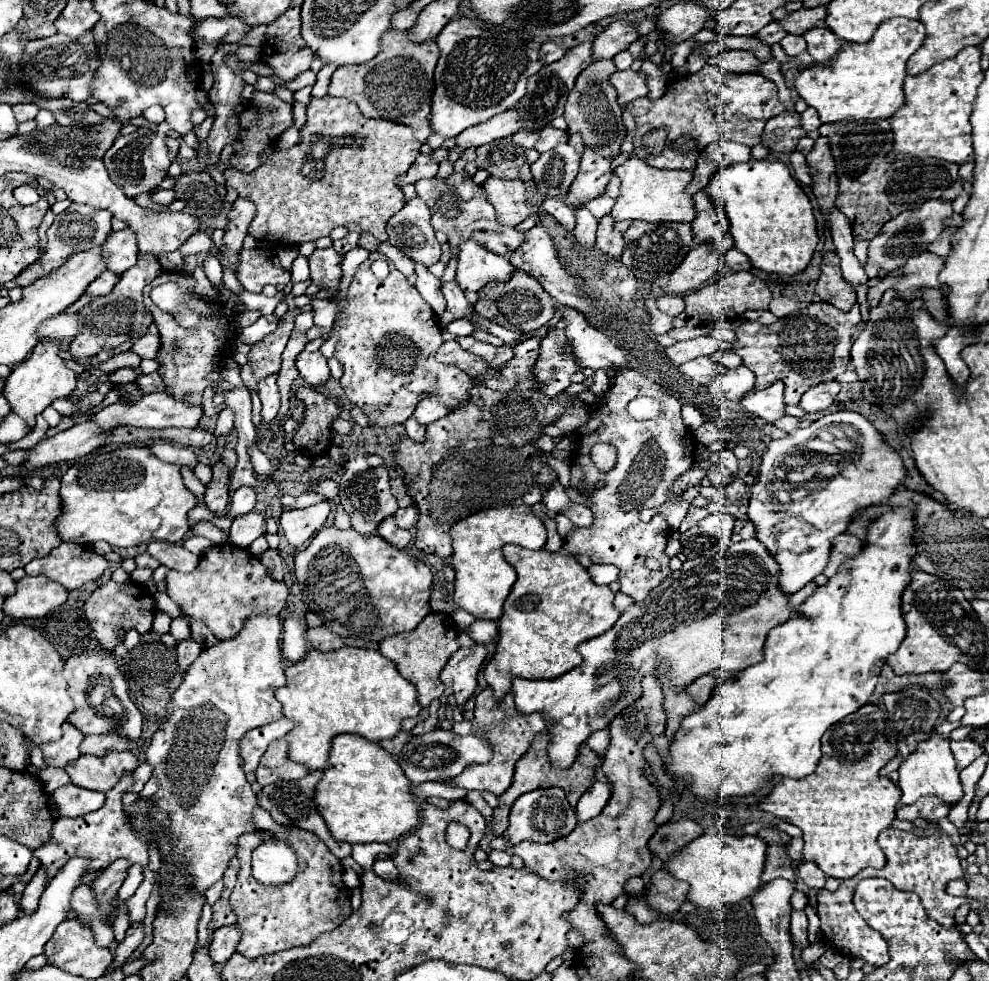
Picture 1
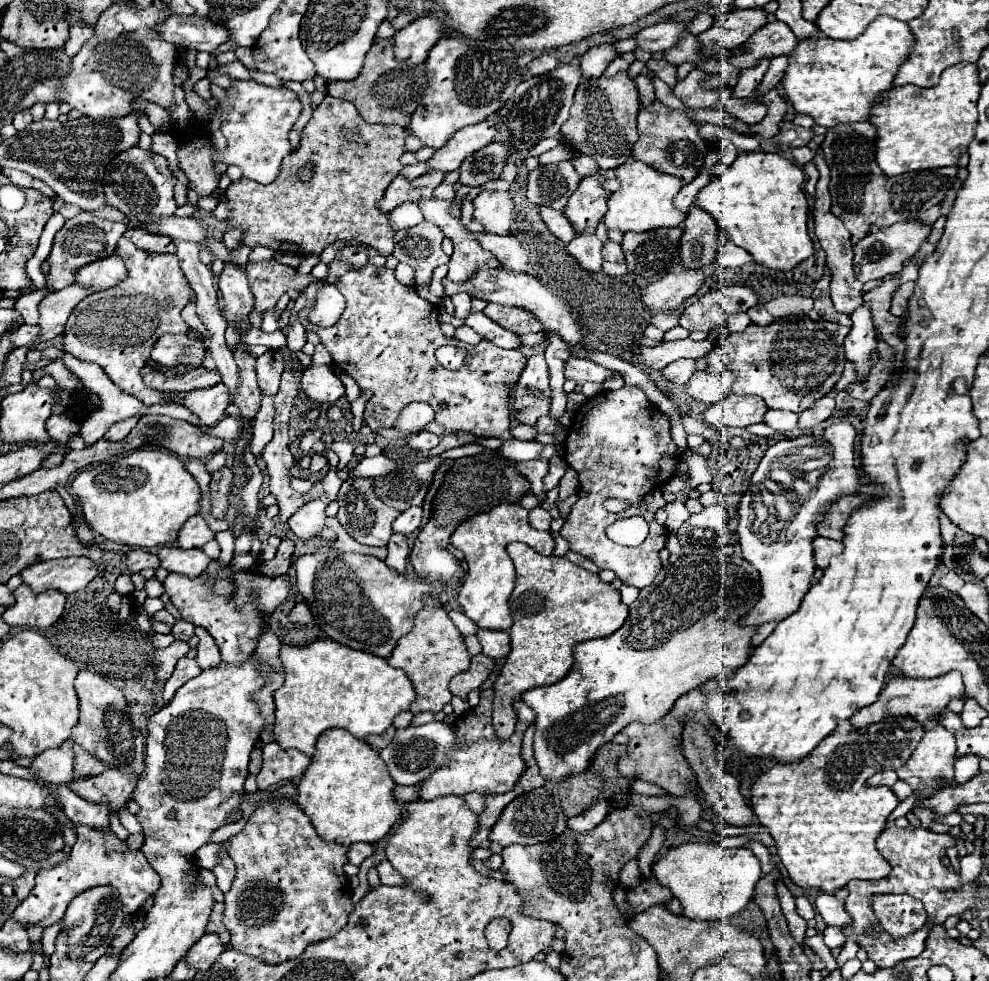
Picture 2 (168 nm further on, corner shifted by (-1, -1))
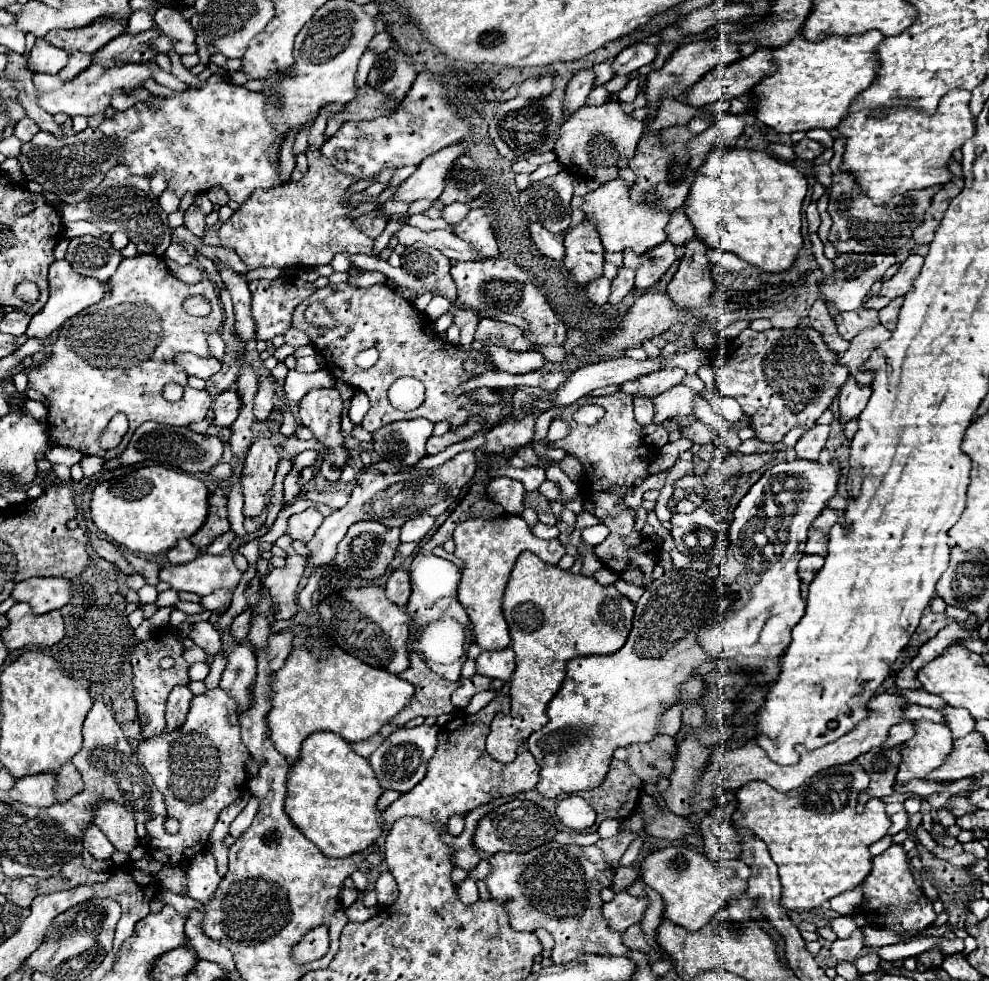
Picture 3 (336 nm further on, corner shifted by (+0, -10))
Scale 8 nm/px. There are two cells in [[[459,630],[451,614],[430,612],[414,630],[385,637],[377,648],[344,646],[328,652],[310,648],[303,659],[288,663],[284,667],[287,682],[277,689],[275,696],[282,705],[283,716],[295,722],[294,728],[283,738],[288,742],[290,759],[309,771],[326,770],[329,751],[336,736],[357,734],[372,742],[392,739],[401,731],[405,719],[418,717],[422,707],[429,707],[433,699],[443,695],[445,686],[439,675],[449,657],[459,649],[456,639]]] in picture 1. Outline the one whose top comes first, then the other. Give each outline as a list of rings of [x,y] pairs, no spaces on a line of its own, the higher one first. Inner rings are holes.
[[[430,612],[414,630],[395,633],[385,637],[377,645],[379,653],[390,659],[396,665],[396,670],[403,679],[407,679],[415,685],[417,701],[420,707],[429,707],[433,699],[439,699],[444,692],[444,684],[439,679],[442,668],[459,649],[457,635],[459,633],[451,614],[444,612]]]
[[[344,646],[328,652],[310,648],[303,659],[288,663],[284,670],[287,682],[277,689],[275,696],[282,705],[283,716],[290,718],[295,725],[283,739],[288,742],[290,759],[309,771],[326,770],[334,737],[347,733],[361,735],[372,742],[392,739],[401,731],[405,719],[418,717],[421,711],[415,685],[403,679],[394,662],[379,653],[376,647],[359,649]]]

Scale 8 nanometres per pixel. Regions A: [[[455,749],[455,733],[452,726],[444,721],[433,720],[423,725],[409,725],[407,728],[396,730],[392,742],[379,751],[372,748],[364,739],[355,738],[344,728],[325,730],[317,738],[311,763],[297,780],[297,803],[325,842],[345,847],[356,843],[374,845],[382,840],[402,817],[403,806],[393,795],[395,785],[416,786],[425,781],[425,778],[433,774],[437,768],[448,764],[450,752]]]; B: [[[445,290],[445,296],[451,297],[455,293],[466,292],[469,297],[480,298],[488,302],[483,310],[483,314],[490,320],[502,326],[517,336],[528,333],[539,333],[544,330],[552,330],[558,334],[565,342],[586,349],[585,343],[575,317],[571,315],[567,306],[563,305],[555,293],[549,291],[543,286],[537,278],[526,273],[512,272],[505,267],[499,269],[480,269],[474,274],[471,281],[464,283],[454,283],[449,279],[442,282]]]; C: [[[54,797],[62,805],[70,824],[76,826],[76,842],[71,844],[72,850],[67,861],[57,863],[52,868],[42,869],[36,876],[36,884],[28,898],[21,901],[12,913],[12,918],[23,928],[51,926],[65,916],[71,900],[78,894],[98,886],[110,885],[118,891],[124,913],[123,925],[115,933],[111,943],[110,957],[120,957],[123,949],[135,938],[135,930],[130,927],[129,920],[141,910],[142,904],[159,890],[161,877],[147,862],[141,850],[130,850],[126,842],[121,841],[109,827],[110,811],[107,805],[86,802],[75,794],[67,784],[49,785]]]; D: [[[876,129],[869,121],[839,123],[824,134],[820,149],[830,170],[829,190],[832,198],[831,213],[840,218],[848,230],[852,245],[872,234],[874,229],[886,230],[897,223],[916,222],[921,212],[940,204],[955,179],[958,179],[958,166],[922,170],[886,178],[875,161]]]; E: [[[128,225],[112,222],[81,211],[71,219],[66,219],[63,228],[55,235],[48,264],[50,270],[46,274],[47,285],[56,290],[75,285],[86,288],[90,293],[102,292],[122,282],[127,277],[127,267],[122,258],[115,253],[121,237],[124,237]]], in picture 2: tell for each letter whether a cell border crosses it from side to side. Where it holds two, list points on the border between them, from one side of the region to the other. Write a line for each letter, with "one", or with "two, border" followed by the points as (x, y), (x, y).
A: two, border (378, 751), (378, 756), (386, 766), (386, 770), (395, 784)
B: two, border (488, 303), (493, 302), (524, 309), (544, 328)
C: two, border (77, 827), (82, 824), (93, 828), (109, 829)
D: one
E: two, border (114, 253), (77, 268), (73, 274), (74, 282)

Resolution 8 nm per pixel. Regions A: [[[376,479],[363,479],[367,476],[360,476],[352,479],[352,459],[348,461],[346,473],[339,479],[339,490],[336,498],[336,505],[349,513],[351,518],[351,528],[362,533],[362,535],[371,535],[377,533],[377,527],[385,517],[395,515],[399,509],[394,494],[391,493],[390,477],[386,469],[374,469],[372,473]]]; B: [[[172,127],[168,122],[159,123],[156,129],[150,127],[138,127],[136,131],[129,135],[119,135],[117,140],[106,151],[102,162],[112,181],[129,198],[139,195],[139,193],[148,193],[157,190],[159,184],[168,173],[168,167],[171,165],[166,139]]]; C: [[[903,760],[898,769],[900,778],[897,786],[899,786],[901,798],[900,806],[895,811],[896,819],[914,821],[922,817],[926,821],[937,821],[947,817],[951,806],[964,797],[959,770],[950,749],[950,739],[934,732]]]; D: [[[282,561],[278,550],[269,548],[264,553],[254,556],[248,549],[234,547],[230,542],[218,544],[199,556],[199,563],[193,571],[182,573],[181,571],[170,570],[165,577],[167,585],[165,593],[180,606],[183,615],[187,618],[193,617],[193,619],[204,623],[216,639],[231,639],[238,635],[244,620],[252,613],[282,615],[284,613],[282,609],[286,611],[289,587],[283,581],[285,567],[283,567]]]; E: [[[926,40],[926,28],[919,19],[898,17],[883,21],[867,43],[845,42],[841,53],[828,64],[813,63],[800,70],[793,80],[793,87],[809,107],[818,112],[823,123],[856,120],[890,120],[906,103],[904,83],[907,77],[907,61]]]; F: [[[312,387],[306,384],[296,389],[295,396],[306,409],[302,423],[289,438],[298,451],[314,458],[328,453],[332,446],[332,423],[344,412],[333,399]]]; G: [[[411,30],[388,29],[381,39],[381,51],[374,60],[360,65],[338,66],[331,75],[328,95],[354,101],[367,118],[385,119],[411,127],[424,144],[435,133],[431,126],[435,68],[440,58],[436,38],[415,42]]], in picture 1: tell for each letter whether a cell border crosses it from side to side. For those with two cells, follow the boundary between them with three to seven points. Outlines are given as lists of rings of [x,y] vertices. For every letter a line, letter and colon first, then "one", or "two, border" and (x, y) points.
A: one
B: one
C: two, border (900, 805), (913, 803), (916, 800), (932, 795), (947, 803), (950, 807)
D: two, border (257, 556), (265, 571), (276, 580), (282, 581)
E: one
F: one
G: one

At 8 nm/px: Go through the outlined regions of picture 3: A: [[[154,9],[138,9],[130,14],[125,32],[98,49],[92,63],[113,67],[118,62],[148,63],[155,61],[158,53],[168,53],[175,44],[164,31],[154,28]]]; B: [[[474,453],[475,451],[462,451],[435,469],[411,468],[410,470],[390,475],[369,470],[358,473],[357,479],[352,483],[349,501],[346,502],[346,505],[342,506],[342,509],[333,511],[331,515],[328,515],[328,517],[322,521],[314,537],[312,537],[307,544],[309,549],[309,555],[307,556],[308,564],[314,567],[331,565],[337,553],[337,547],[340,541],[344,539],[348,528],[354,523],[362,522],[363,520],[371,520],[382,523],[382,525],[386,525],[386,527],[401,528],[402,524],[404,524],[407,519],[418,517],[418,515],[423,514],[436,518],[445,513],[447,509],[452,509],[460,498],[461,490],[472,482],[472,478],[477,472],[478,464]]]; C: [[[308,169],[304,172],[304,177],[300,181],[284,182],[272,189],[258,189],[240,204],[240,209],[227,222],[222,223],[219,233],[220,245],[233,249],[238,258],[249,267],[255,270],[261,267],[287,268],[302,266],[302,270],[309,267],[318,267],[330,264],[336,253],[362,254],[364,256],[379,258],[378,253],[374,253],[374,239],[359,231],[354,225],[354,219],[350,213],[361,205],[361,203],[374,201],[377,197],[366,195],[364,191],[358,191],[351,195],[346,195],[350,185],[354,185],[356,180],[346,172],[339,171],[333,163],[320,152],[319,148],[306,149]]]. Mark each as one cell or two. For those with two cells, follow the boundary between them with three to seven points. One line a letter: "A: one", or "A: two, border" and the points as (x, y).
A: two, border (153, 28), (150, 27), (135, 34), (129, 31), (125, 32)
B: one
C: one

